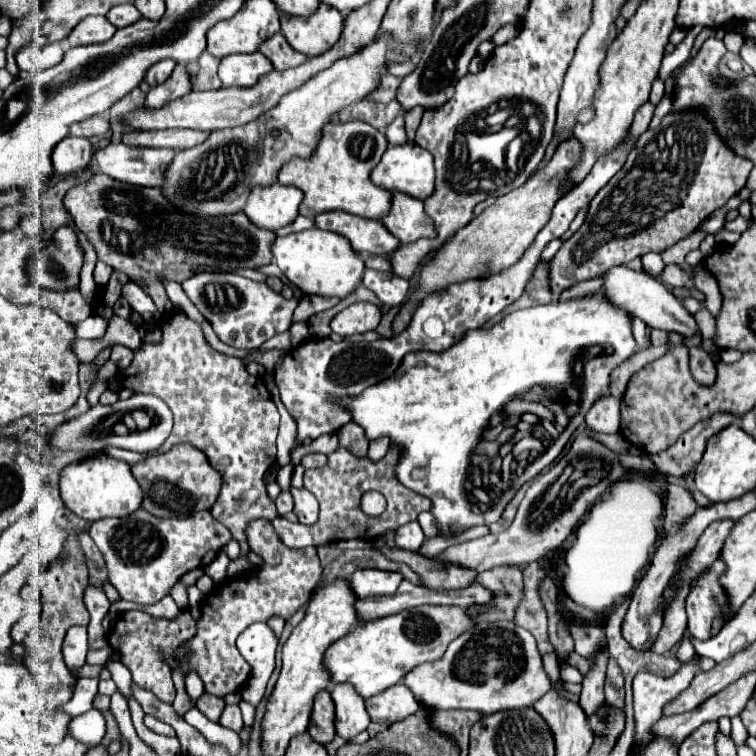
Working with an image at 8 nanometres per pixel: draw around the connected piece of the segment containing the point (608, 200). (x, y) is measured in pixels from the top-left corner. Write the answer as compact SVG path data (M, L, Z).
M668 113L662 119L660 127L648 129L640 135L624 167L608 181L606 187L602 187L596 193L594 201L590 203L584 225L552 257L550 285L554 297L558 297L564 289L576 285L578 281L598 277L606 273L610 267L630 263L632 259L644 253L660 253L662 249L674 245L682 237L690 235L700 225L700 221L704 221L714 209L722 207L742 187L746 187L752 167L754 165L748 159L738 157L726 145L722 145L722 141L718 141L716 131L700 113Z

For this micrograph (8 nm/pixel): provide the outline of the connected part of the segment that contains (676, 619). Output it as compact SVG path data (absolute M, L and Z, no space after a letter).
M682 585L678 597L672 599L672 603L670 603L666 615L664 615L664 625L662 625L654 645L650 647L650 651L664 655L684 637L686 627L688 627L688 617L686 617L686 611L684 611L684 599L686 599L688 591L690 591L690 585Z

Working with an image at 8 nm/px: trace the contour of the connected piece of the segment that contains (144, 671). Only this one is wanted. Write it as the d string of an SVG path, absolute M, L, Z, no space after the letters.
M180 609L176 619L158 619L144 611L126 611L120 615L116 625L108 631L110 647L120 653L120 661L130 669L132 679L152 691L160 701L172 703L176 689L170 675L170 665L164 663L164 657L174 657L178 645L188 641L196 633L196 621L190 617L190 609Z

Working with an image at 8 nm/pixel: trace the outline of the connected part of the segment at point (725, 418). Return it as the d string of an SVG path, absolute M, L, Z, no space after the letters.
M716 413L714 417L708 417L706 421L700 421L690 431L686 431L674 445L670 445L670 449L658 455L650 455L650 459L662 473L672 477L686 477L702 459L708 439L734 421L736 417L730 417L730 413Z

